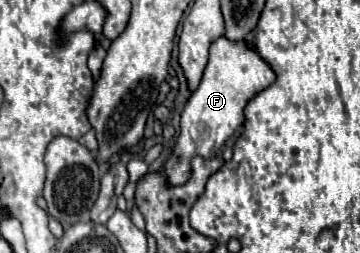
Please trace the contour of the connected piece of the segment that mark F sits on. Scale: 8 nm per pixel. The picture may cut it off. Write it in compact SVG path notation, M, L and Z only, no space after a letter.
M225 36L213 40L209 48L209 64L205 68L203 80L183 108L181 134L177 138L177 146L173 148L173 154L163 164L163 170L171 186L187 182L189 162L193 156L213 158L221 150L225 140L231 138L235 130L241 126L241 122L245 120L243 108L249 102L249 98L253 98L253 94L273 84L275 78L277 74L259 56L257 48L247 40L229 40Z

